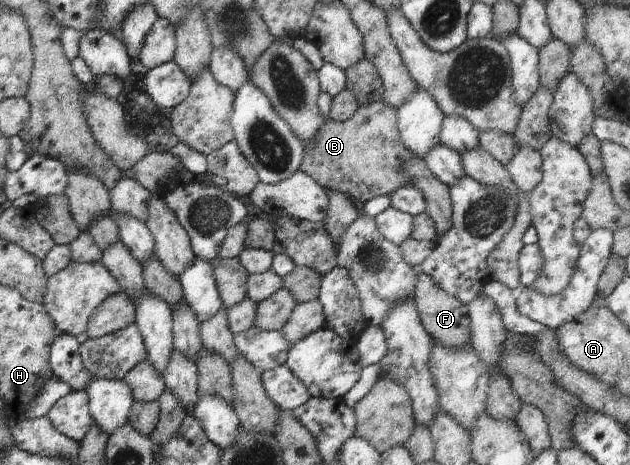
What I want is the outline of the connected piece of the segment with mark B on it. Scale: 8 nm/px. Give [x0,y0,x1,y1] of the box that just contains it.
[300,101,419,203]

